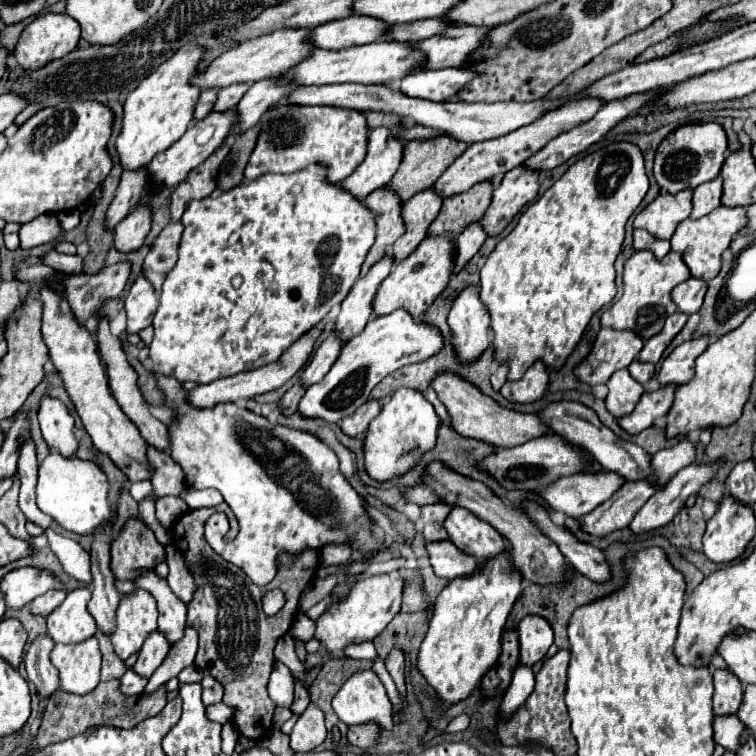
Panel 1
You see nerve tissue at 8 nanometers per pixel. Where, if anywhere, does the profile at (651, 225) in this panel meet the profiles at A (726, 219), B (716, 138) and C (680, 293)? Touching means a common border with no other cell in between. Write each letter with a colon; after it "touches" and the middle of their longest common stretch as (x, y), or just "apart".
A: touches (677, 226)
B: touches (677, 192)
C: apart

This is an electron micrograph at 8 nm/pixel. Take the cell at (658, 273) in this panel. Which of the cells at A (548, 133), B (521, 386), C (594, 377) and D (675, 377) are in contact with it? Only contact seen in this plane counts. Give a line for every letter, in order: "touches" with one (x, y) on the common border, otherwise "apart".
A: apart
B: apart
C: touches (625, 329)
D: apart

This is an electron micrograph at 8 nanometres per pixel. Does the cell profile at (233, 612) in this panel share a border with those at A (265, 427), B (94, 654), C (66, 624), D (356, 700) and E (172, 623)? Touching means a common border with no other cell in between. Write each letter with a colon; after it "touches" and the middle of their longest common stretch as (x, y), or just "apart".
A: touches (241, 570)
B: apart
C: apart
D: apart
E: touches (186, 615)

